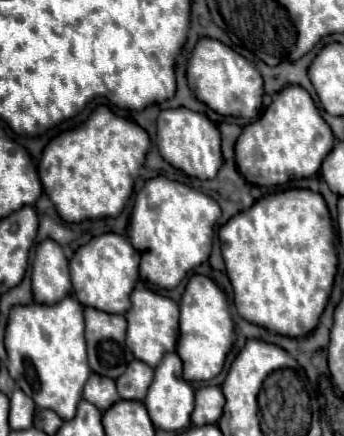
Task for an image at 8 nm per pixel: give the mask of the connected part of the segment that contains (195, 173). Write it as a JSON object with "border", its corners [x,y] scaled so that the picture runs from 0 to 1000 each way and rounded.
{"border":[[[517,245],[483,250],[459,264],[459,346],[500,383],[587,415],[622,411],[645,378],[645,337],[634,291],[587,259]]]}

